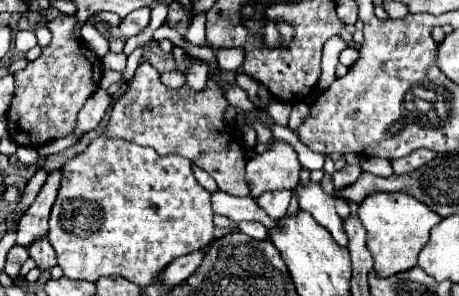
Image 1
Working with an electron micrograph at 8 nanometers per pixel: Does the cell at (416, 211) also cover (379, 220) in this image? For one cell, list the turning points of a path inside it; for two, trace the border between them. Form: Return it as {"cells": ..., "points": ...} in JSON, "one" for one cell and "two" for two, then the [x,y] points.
{"cells":"one","points":[[386,228]]}

